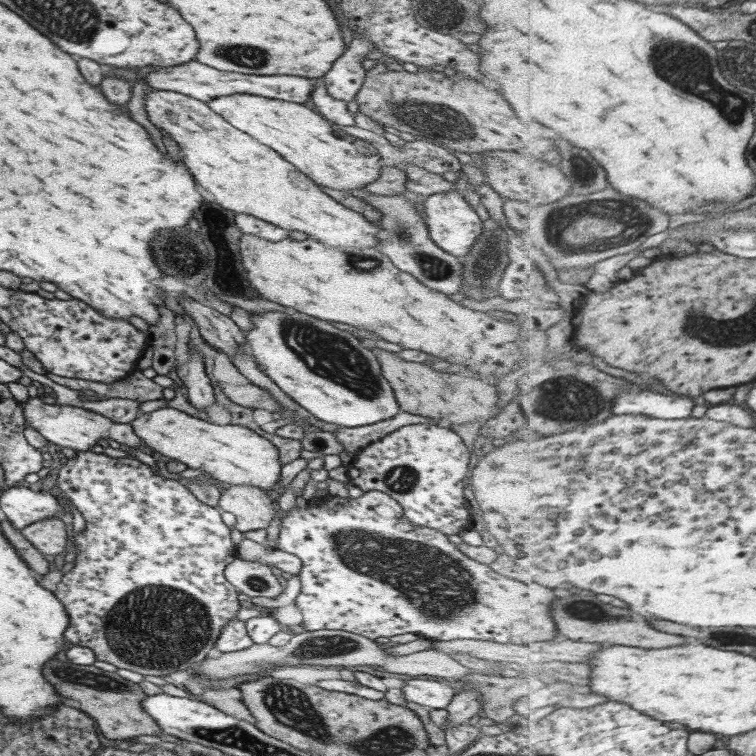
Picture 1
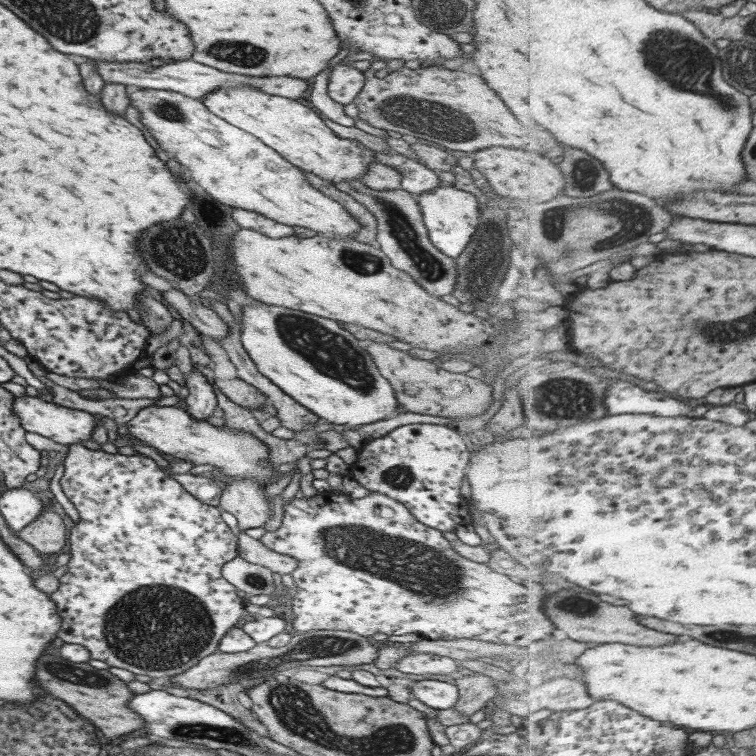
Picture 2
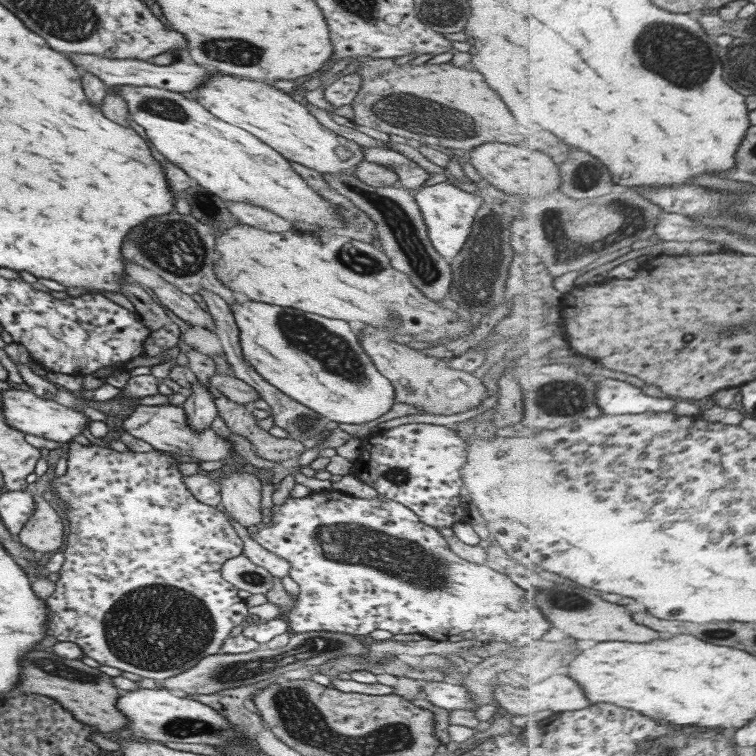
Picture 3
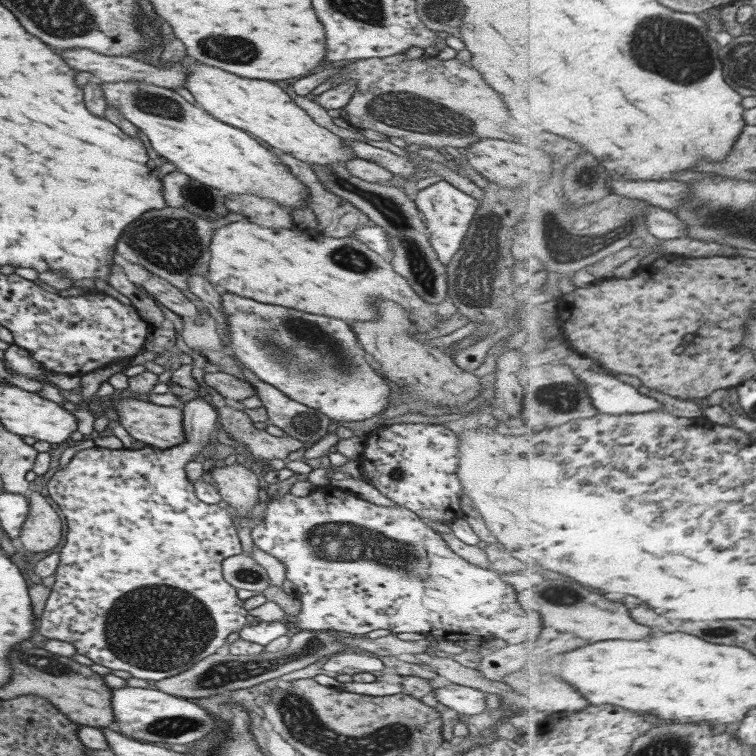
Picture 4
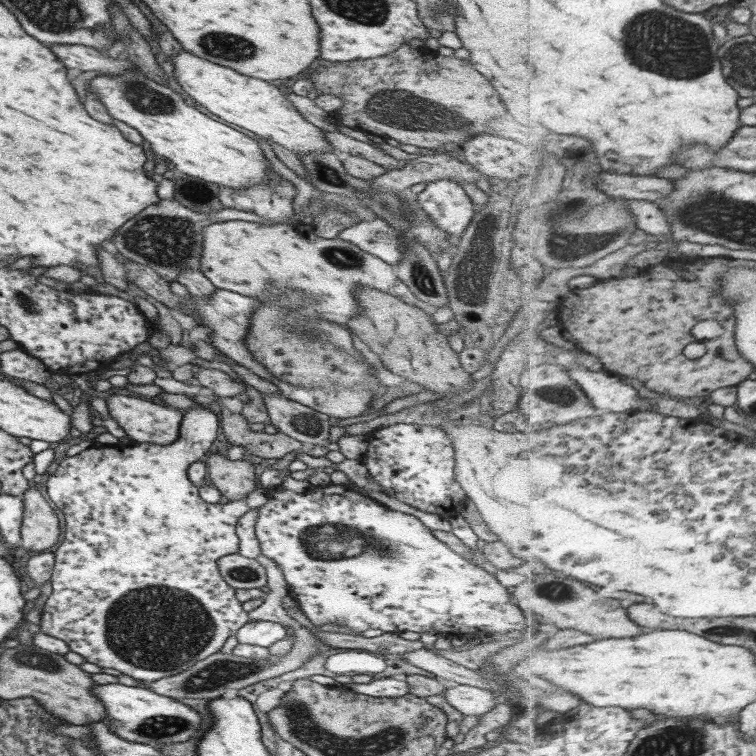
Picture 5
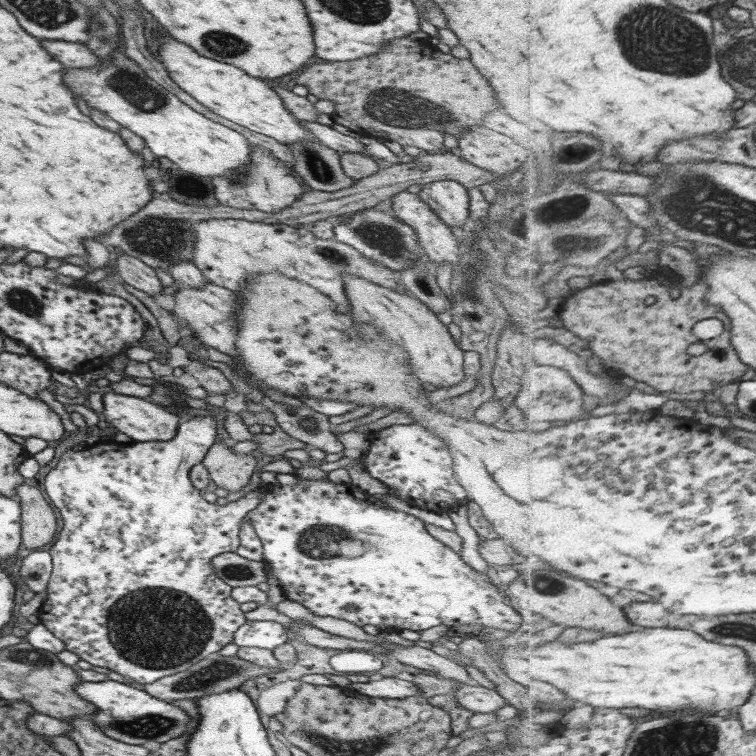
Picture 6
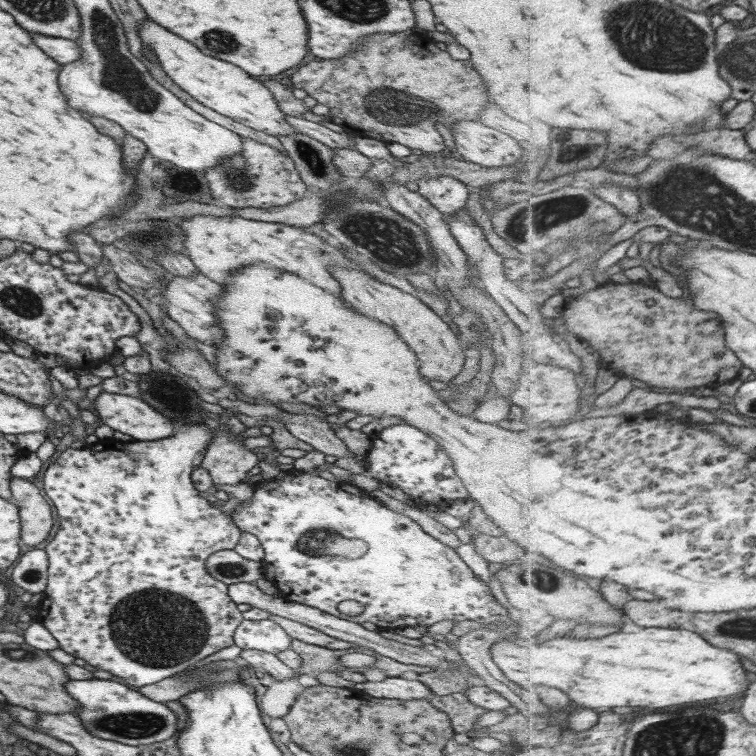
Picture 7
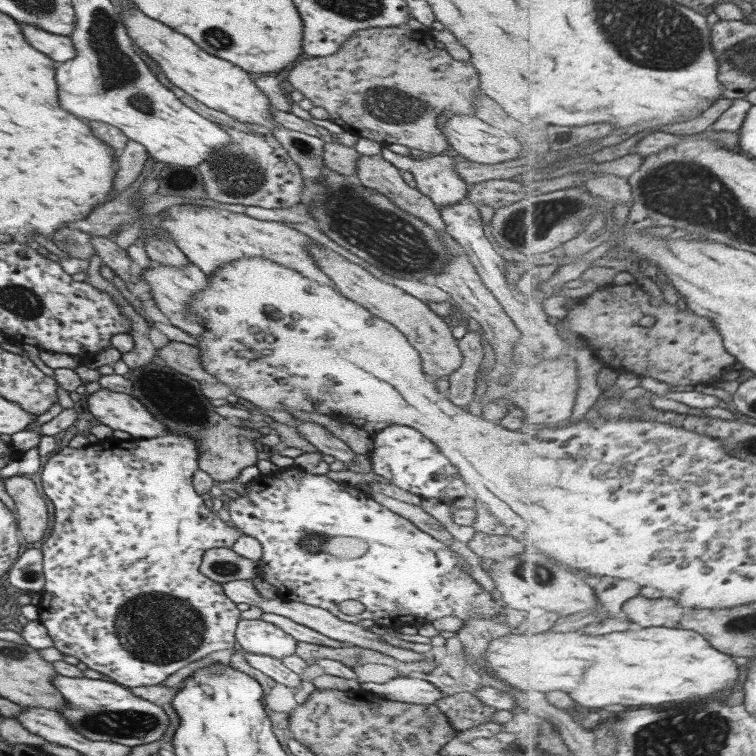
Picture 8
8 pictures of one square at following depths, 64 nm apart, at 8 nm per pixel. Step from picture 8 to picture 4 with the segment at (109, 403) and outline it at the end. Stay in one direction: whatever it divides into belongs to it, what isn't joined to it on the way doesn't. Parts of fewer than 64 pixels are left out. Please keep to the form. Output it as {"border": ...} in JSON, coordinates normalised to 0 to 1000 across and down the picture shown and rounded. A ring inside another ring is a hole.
{"border":[[[157,526],[148,537],[157,562],[180,583],[213,595],[245,587],[239,541],[176,526]]]}

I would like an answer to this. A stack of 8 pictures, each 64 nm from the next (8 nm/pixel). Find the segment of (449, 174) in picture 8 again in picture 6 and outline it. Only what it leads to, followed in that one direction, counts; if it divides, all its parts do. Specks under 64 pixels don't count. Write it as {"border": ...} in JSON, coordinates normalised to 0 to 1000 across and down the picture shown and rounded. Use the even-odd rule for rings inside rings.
{"border":[[[581,238],[557,245],[550,258],[594,302],[614,302],[619,295],[616,250],[598,238]]]}

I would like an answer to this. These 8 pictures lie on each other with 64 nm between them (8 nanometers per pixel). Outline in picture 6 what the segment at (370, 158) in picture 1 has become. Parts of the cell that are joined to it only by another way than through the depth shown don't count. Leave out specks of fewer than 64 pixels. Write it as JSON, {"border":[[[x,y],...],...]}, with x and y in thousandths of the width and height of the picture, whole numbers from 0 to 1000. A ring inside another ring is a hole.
{"border":[[[221,45],[210,48],[209,71],[222,102],[279,148],[380,193],[382,189],[415,185],[413,177],[394,163],[396,159],[377,146],[353,107],[335,103],[316,90],[308,90],[308,86],[262,73],[251,61],[229,53]]]}

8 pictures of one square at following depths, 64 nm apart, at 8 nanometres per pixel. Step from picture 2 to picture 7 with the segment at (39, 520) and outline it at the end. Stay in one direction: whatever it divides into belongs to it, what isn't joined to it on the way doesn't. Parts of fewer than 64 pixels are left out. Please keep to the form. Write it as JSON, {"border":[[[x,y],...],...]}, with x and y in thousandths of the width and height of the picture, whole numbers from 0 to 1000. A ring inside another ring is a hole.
{"border":[[[15,631],[11,647],[22,671],[30,720],[46,722],[62,714],[65,701],[70,698],[70,683],[52,643],[42,635]]]}

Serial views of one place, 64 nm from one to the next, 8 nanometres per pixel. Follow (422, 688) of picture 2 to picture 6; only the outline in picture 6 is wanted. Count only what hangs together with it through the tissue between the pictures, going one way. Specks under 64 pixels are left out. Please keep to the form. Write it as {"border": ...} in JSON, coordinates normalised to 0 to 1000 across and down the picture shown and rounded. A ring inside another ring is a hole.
{"border":[[[610,905],[599,915],[603,927],[618,939],[628,943],[651,943],[669,933],[652,911],[632,905]]]}

